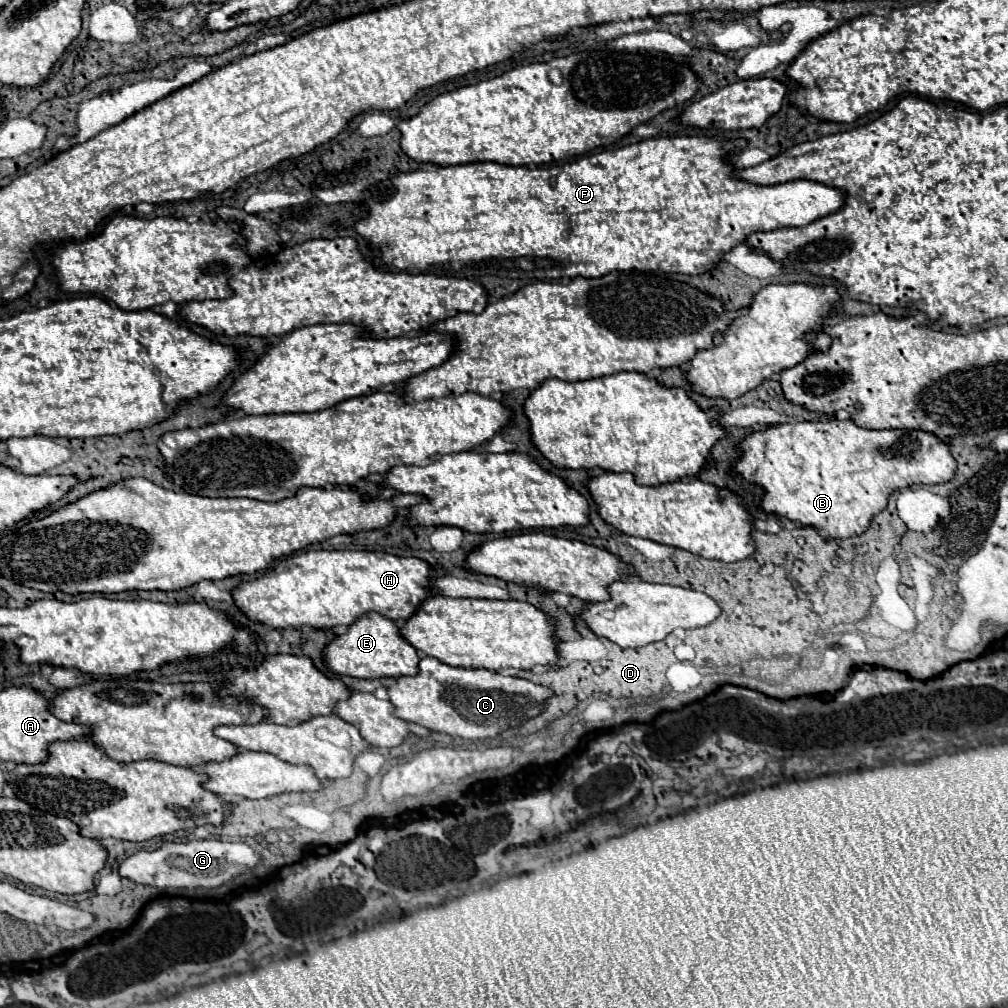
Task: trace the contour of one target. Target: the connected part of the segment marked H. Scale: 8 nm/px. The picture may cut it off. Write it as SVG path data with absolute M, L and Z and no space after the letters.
M302 551L280 559L270 571L252 581L244 581L232 589L236 609L254 623L274 629L298 629L302 625L314 629L348 627L358 617L376 611L386 619L404 621L430 595L430 565L414 557L396 557L382 551Z

